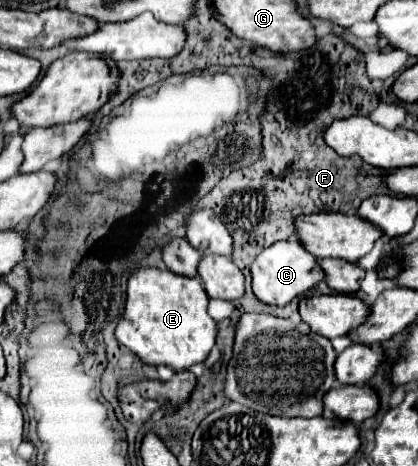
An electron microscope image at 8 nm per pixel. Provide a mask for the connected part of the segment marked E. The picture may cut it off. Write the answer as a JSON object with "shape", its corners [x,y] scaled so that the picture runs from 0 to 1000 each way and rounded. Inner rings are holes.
{"shape":[[[330,575],[306,601],[297,678],[278,725],[344,781],[407,785],[421,798],[455,794],[498,768],[517,738],[517,691],[498,674],[498,631],[478,597],[426,592],[397,575]]]}

